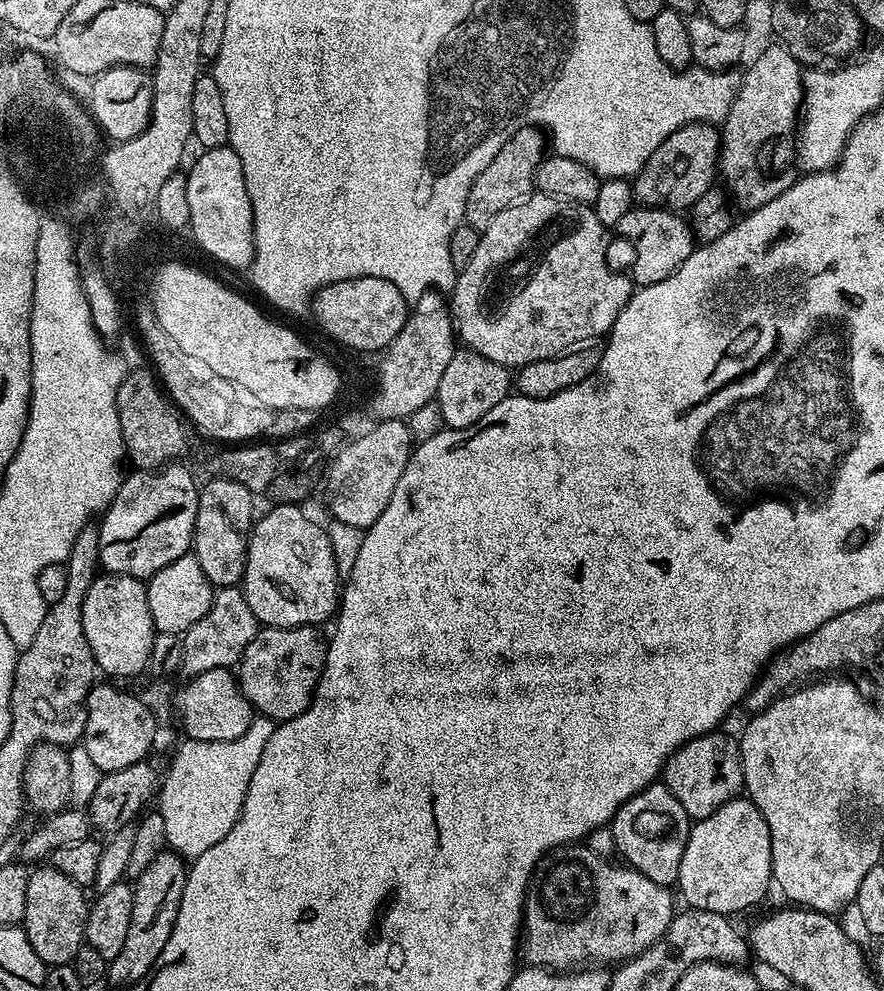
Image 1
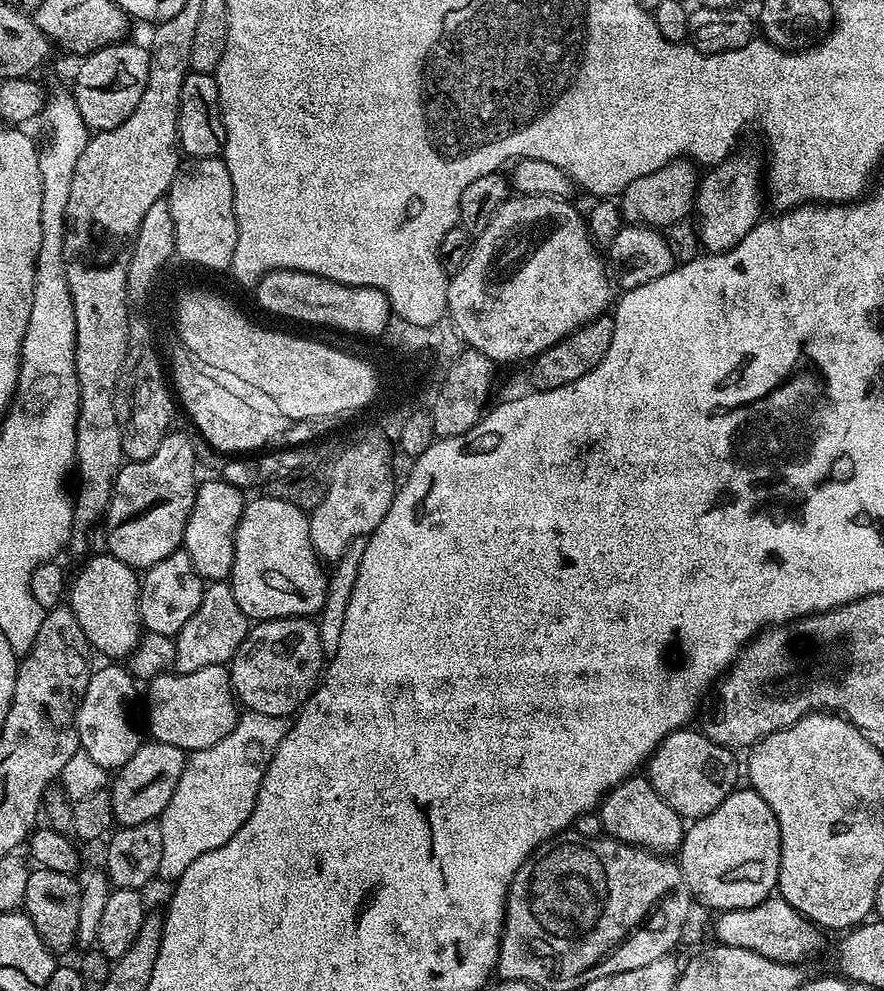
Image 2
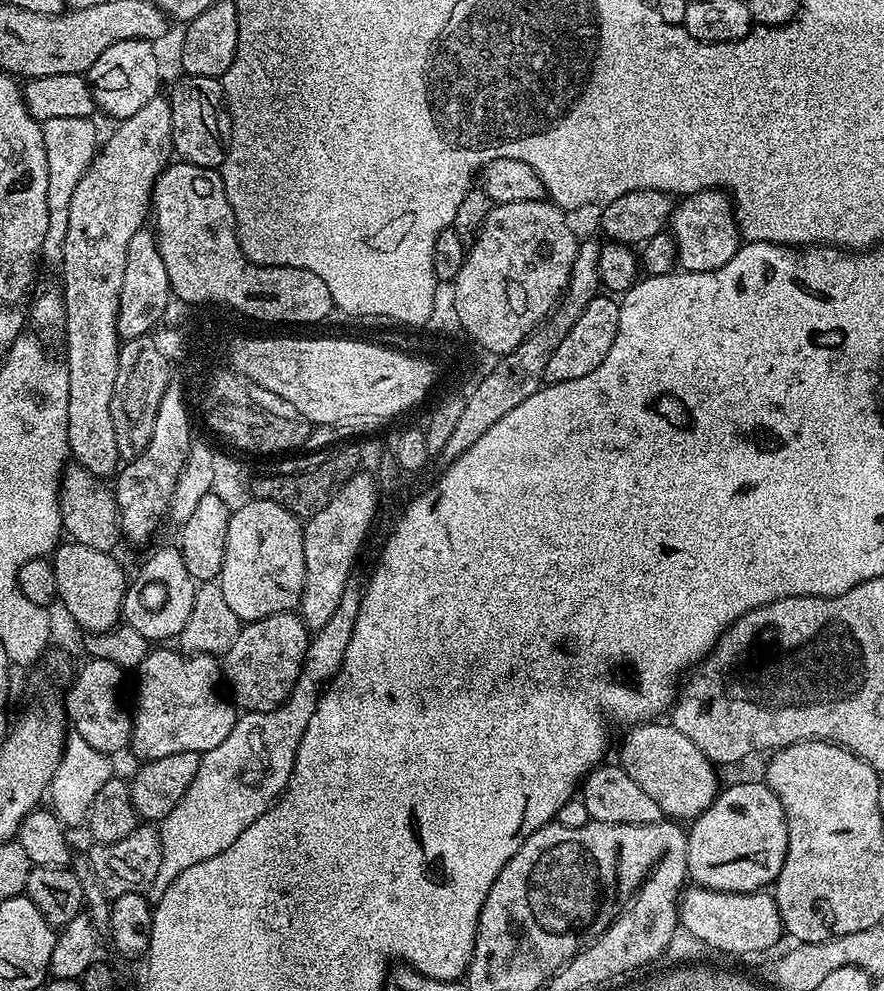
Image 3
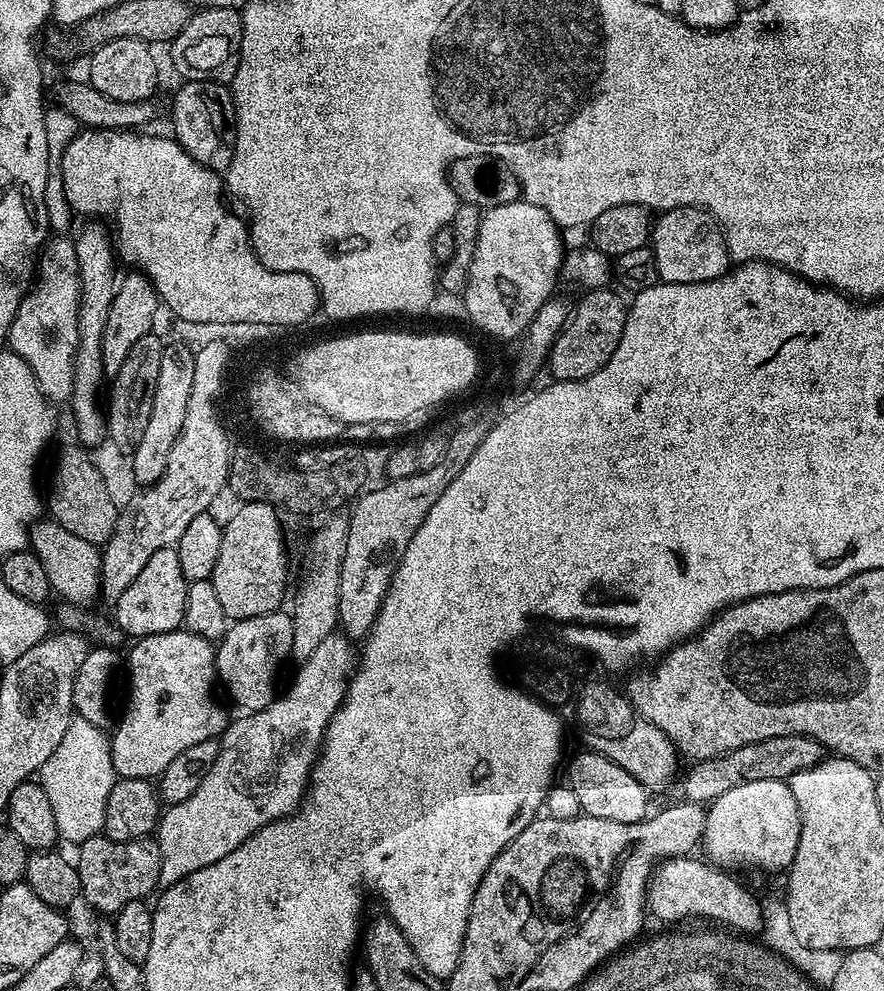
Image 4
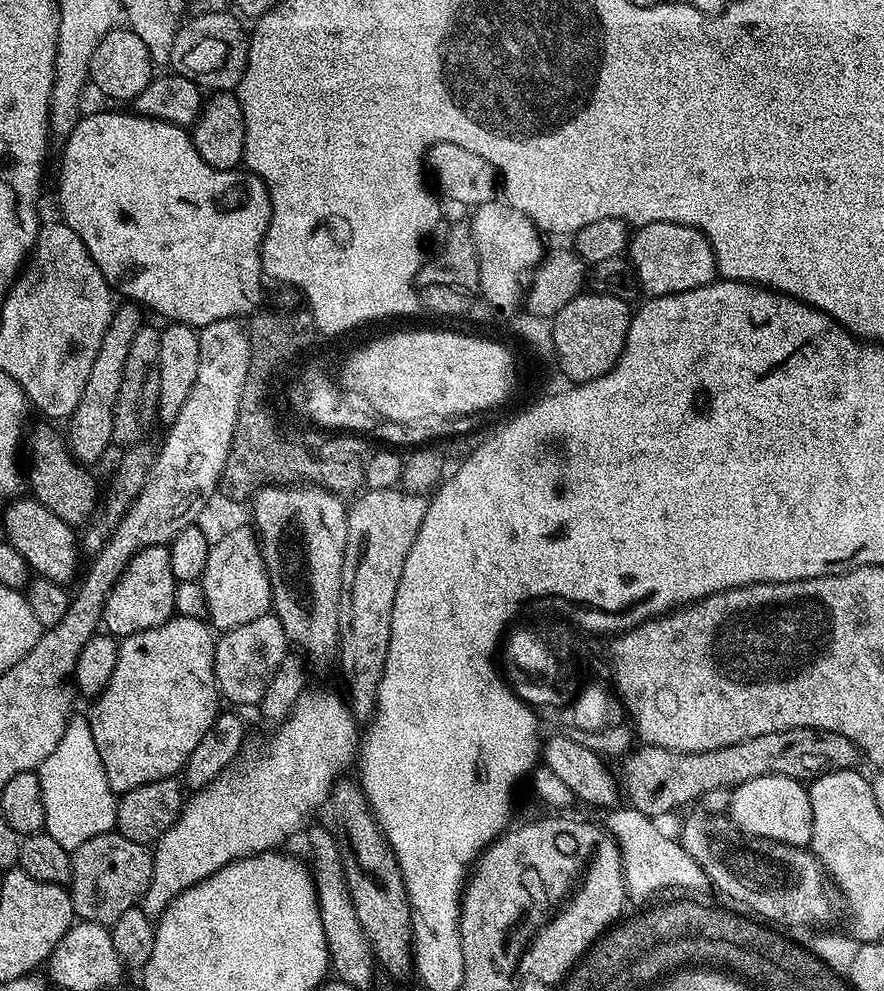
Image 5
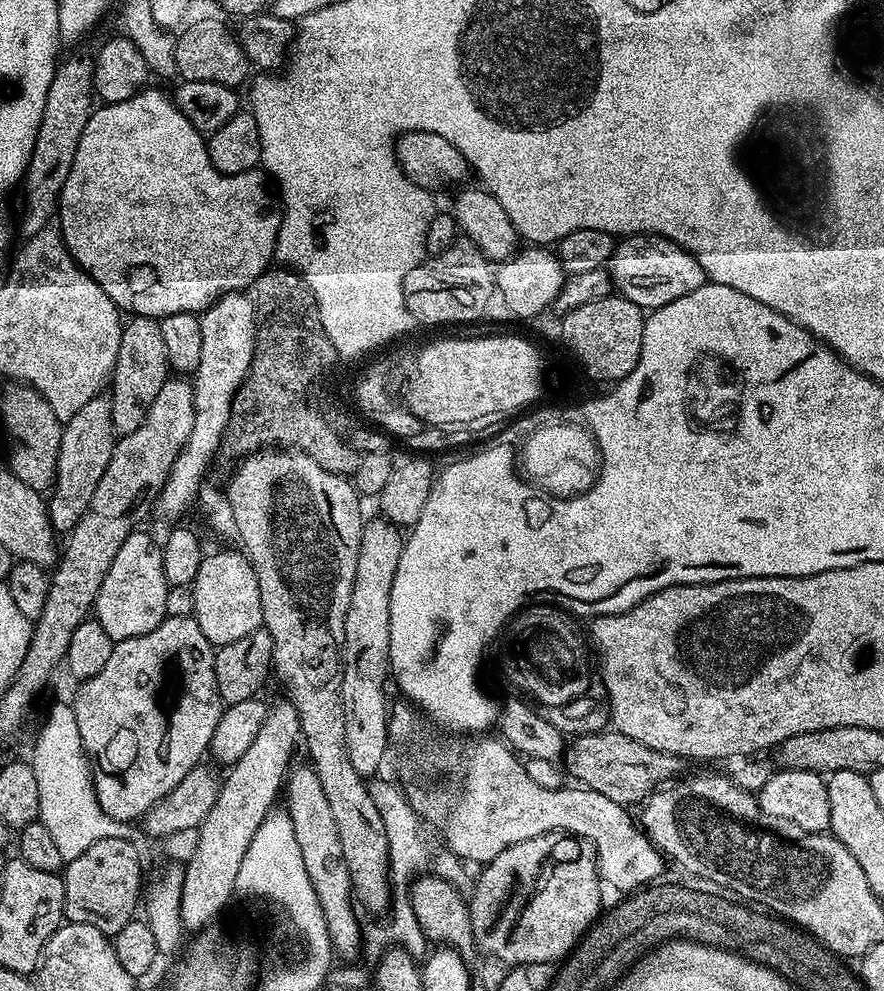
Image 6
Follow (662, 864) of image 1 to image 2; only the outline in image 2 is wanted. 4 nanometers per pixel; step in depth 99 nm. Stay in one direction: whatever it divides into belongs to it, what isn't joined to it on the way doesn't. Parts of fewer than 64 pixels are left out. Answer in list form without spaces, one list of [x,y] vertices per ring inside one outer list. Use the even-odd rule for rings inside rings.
[[[647,775],[630,776],[611,788],[600,801],[598,811],[604,832],[614,840],[657,854],[679,853],[680,843],[684,841],[686,821],[670,806],[666,806],[664,799],[650,786]]]

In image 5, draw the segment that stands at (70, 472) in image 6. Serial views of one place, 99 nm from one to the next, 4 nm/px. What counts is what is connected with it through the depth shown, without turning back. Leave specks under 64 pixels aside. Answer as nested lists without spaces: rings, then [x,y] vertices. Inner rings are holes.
[[[124,302],[112,313],[112,321],[102,338],[102,346],[98,346],[98,358],[94,358],[94,366],[90,366],[90,378],[86,378],[86,390],[82,390],[82,398],[78,406],[74,406],[72,415],[67,417],[68,432],[66,439],[72,457],[85,466],[93,466],[113,447],[114,434],[114,402],[118,402],[118,390],[122,386],[122,370],[126,366],[126,357],[130,355],[130,342],[134,342],[134,334],[142,326],[141,309],[135,303]]]

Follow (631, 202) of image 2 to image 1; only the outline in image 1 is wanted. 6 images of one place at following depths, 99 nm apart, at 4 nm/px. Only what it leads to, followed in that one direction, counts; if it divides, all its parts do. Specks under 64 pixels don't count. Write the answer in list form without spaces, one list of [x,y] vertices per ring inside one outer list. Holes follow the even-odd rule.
[[[701,122],[682,126],[678,130],[674,130],[674,134],[670,134],[670,138],[666,138],[666,142],[662,142],[662,146],[658,146],[658,150],[654,150],[654,154],[650,154],[646,166],[642,166],[642,170],[637,172],[631,181],[635,203],[646,208],[691,209],[692,204],[698,202],[698,198],[702,198],[702,194],[706,194],[706,190],[710,190],[714,186],[714,181],[718,176],[719,163],[720,133],[717,125],[712,122]]]

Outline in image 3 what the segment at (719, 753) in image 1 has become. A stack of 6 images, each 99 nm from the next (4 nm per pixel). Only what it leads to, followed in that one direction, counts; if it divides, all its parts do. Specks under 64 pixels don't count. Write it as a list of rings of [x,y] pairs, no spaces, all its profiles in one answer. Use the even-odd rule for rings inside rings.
[[[645,722],[629,727],[625,732],[628,733],[620,744],[619,767],[634,778],[634,783],[649,798],[658,802],[665,817],[676,822],[691,822],[714,803],[722,788],[716,777],[717,765],[671,722]]]

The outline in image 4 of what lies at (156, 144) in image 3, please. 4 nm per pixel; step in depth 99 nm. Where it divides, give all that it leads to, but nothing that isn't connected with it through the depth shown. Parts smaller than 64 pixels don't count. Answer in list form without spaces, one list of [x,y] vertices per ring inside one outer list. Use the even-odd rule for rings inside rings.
[[[88,222],[84,229],[77,236],[74,236],[76,254],[78,256],[78,274],[80,275],[80,309],[78,310],[78,350],[76,351],[76,361],[74,362],[74,390],[70,407],[72,407],[72,420],[76,423],[76,436],[85,449],[93,450],[100,443],[108,440],[108,422],[105,409],[102,407],[102,396],[100,400],[100,383],[106,380],[104,367],[102,366],[102,330],[106,330],[106,314],[110,310],[110,302],[116,293],[118,275],[116,276],[116,264],[118,257],[113,241],[110,239],[110,232],[107,227],[103,228],[103,223]]]

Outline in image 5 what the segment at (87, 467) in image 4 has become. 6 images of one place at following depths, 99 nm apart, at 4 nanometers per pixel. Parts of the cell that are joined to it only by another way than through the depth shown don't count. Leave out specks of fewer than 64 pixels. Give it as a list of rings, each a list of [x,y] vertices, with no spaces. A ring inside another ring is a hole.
[[[48,422],[31,425],[26,436],[26,448],[32,451],[32,461],[26,464],[26,484],[32,487],[31,495],[46,510],[58,514],[62,522],[73,526],[84,526],[97,515],[98,512],[98,488],[96,492],[96,480],[91,476],[89,469],[80,461],[72,457],[72,451],[68,448],[68,441],[63,435],[55,432],[53,425]]]

